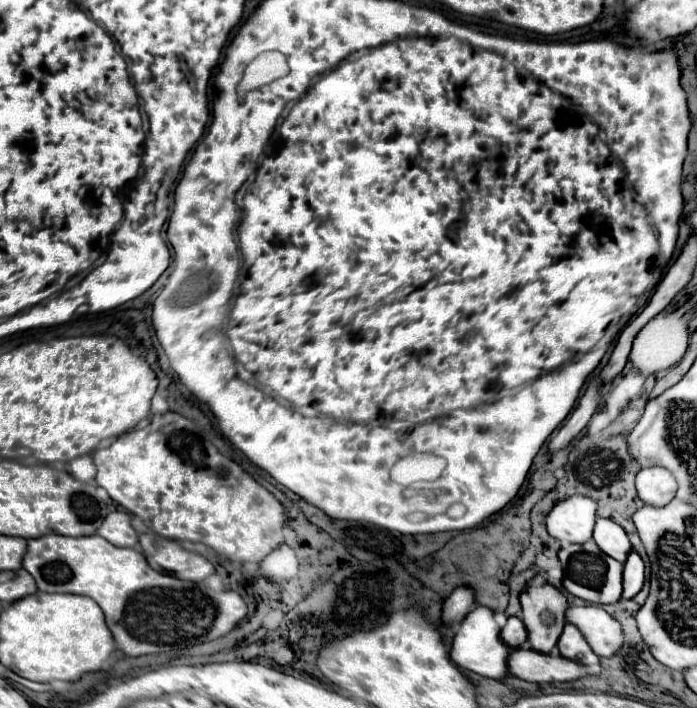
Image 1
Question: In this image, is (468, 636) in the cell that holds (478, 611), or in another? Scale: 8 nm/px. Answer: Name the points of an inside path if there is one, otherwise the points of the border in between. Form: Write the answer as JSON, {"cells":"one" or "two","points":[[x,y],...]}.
{"cells":"one","points":[[474,634]]}

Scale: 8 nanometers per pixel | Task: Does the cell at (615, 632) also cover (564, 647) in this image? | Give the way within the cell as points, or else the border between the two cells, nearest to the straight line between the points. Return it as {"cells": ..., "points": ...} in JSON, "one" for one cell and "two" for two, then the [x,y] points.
{"cells":"two","points":[[566,623],[574,623],[575,626],[579,627],[579,630],[582,631],[583,636],[585,636],[591,648],[595,651],[595,654],[599,657]]}

